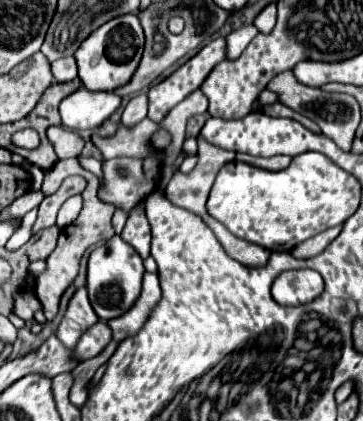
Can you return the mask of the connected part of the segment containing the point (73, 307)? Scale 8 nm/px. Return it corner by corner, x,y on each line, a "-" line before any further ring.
80,288
80,290
76,290
74,298
68,304
68,310
66,310
66,314
64,314
64,318
62,318
60,326
58,326
56,336
62,340
62,344
66,348
72,350
78,344
80,336
90,326
94,326
98,320
100,318
96,316
96,312
94,312
94,308
92,308
92,304
88,300
86,288

